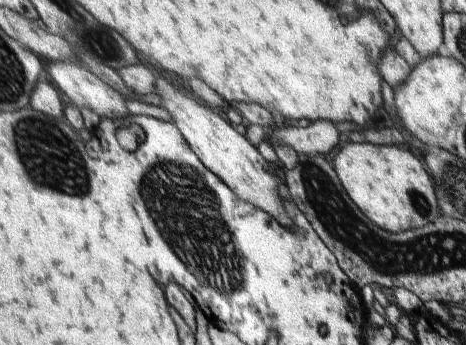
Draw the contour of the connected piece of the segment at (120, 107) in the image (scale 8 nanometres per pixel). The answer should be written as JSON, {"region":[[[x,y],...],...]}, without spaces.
{"region":[[[56,61],[47,64],[47,73],[62,94],[67,94],[72,105],[89,108],[102,119],[125,119],[131,113],[123,94],[108,86],[87,68],[72,62]]]}

